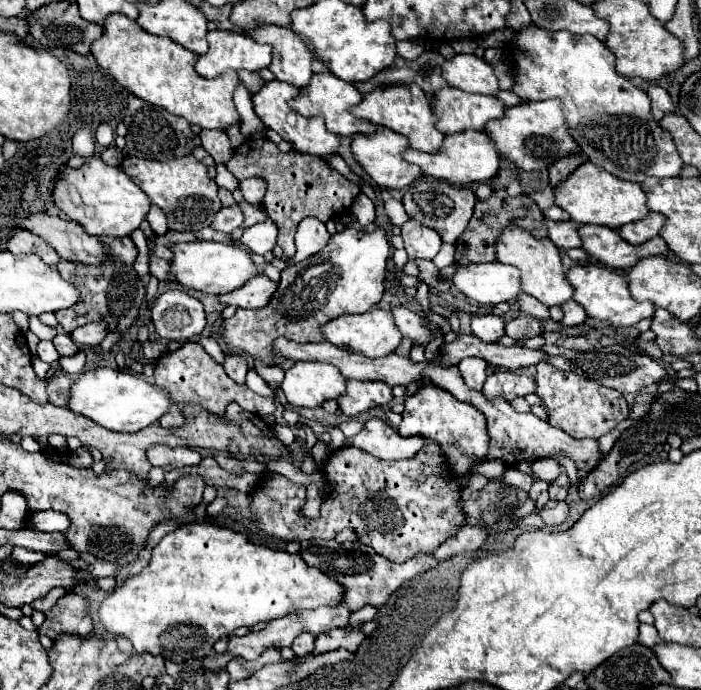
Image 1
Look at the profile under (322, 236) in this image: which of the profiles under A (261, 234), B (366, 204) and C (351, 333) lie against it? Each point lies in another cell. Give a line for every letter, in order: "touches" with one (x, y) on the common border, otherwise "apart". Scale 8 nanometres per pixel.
A: apart
B: apart
C: apart

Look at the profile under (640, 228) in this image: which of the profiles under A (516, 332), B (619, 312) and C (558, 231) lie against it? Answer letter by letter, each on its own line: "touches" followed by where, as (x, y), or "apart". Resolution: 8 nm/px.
A: apart
B: apart
C: apart

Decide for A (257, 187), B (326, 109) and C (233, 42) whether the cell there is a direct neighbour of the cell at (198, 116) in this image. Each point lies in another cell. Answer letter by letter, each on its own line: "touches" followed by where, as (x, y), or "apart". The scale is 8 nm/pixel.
A: apart
B: apart
C: touches (205, 76)

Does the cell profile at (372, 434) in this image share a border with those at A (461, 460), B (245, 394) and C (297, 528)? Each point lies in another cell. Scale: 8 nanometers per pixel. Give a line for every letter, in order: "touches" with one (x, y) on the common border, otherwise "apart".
A: touches (410, 436)
B: apart
C: touches (387, 459)

